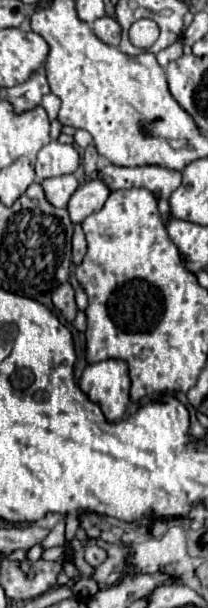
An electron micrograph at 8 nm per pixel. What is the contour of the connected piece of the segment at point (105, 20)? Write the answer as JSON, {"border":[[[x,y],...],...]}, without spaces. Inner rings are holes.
{"border":[[[110,16],[98,18],[98,20],[92,24],[92,30],[94,30],[94,34],[96,34],[102,42],[106,42],[106,44],[110,44],[110,46],[118,46],[118,44],[120,44],[122,28],[120,28],[120,24],[118,24],[114,18],[110,18]]]}

